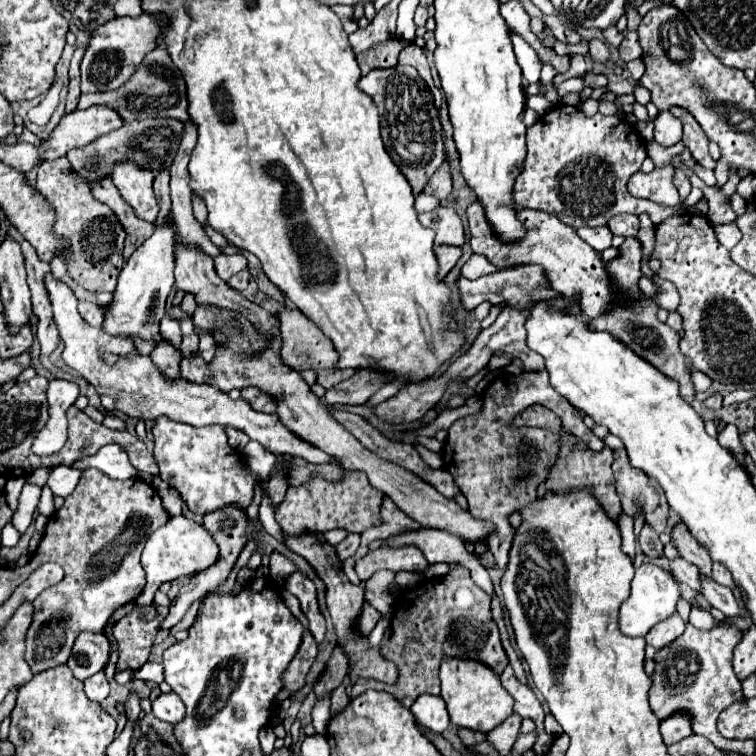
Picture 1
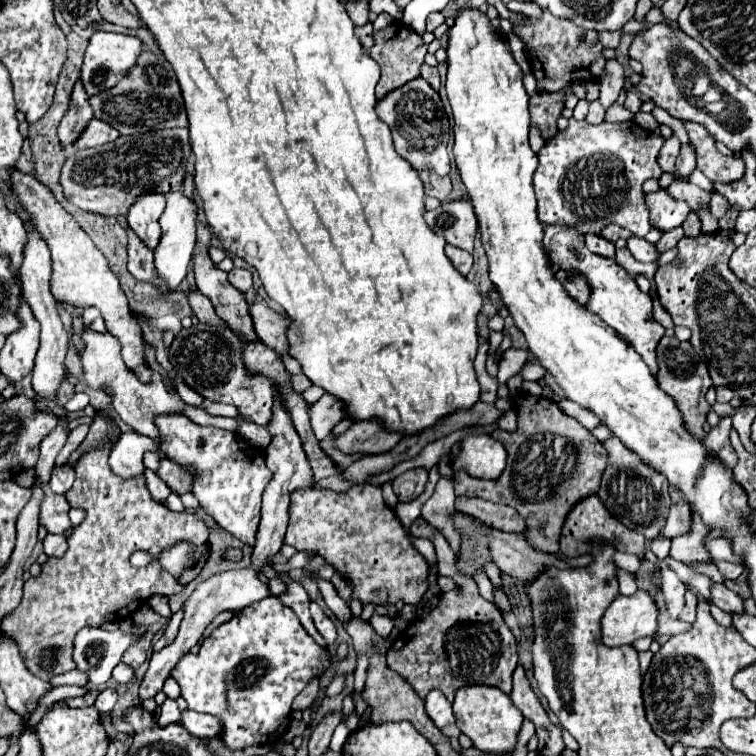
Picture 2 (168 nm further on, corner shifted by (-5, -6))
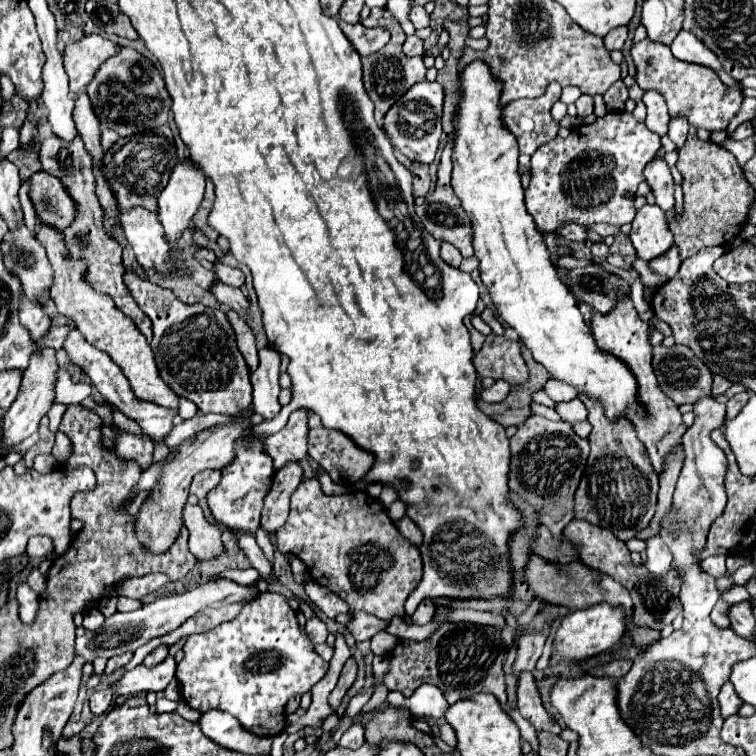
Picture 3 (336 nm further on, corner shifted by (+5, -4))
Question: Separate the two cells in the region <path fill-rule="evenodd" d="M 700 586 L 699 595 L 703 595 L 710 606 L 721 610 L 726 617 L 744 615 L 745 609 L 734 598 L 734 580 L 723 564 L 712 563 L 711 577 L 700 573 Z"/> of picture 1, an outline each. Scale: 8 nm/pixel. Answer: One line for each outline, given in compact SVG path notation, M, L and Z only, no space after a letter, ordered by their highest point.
M717 562L712 563L711 577L716 583L729 588L731 591L736 589L731 573L729 573L729 570L723 564L718 564Z
M700 573L700 586L699 595L703 595L710 606L721 610L726 617L744 615L745 609L735 601L734 591L716 583L712 577L702 573Z

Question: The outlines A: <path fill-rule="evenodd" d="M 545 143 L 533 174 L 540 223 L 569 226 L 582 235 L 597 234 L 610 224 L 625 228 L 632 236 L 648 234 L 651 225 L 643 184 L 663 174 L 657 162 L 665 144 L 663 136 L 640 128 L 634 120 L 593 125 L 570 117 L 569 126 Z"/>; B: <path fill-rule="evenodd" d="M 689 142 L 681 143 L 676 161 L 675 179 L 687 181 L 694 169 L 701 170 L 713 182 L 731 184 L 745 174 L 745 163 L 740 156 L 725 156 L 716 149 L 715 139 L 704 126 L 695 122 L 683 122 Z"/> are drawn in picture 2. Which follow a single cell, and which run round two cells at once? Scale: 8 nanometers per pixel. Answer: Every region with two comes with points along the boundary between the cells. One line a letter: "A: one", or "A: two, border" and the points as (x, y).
A: one
B: two, border (689, 140), (695, 151), (696, 167)

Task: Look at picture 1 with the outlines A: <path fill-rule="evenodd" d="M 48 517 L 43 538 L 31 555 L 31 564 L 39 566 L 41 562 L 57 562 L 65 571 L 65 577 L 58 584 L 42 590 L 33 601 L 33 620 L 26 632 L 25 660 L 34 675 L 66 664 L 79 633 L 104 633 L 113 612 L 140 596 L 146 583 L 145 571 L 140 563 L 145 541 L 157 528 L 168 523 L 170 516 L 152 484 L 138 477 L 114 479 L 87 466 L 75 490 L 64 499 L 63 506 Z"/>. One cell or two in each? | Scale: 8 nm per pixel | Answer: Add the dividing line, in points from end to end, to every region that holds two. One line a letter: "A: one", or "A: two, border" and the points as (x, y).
A: one

